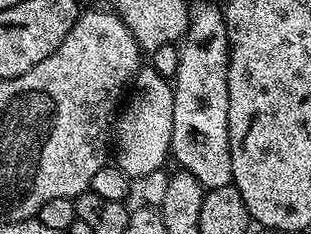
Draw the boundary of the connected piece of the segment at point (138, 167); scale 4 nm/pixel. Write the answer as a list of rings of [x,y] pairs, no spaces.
[[[151,67],[138,69],[136,77],[131,82],[131,92],[115,121],[115,164],[129,178],[142,179],[156,169],[166,168],[165,160],[170,160],[173,148],[174,115],[175,99],[170,78],[159,75],[159,71]]]

